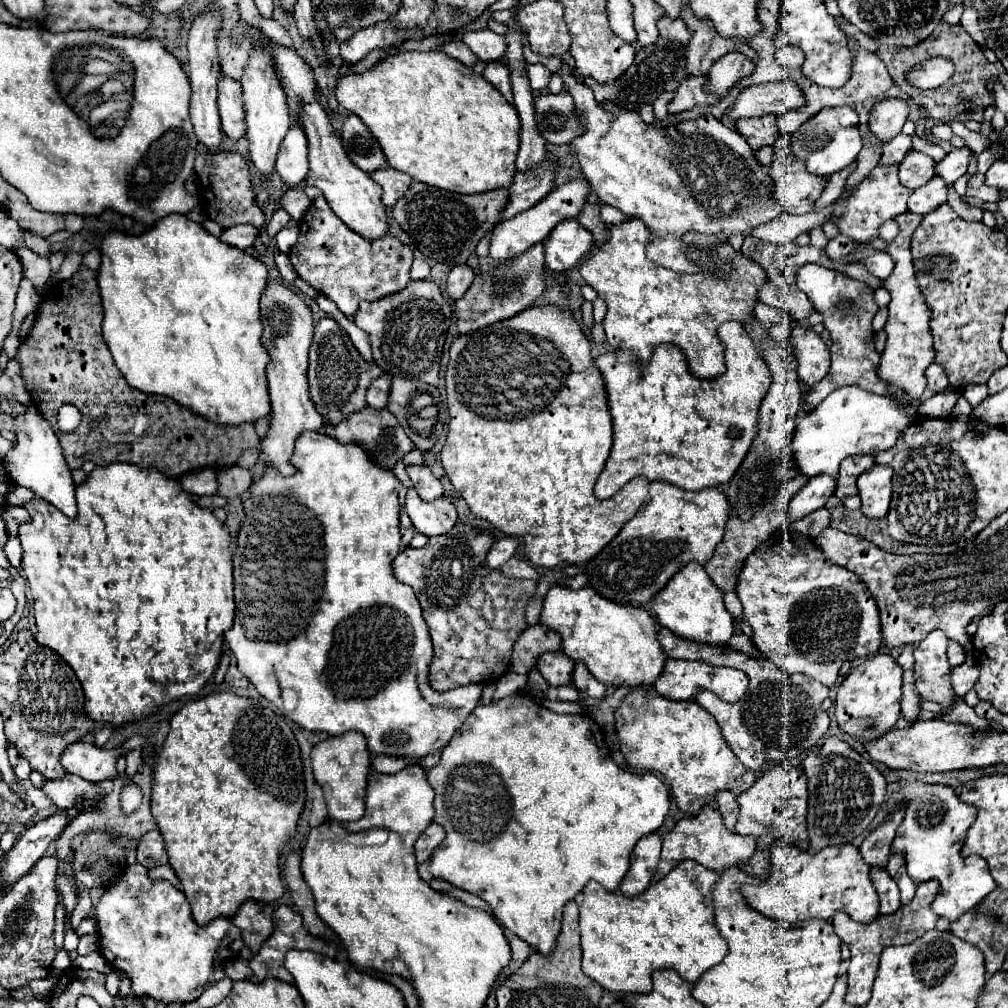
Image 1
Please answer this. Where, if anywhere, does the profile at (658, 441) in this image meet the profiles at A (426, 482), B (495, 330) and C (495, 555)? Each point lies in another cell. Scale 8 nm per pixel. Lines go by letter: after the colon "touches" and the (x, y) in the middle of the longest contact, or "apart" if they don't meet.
A: apart
B: touches (611, 443)
C: apart

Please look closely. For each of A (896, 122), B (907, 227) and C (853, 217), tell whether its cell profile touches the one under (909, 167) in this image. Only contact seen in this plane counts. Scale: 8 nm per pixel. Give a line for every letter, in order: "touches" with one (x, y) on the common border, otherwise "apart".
A: apart
B: apart
C: touches (899, 179)

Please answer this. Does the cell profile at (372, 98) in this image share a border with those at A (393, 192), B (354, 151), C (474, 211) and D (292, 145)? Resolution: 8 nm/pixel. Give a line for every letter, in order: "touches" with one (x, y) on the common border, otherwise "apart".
A: touches (401, 172)
B: touches (372, 135)
C: touches (458, 192)
D: apart

